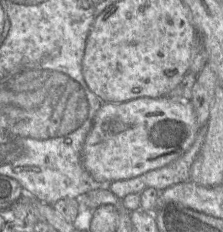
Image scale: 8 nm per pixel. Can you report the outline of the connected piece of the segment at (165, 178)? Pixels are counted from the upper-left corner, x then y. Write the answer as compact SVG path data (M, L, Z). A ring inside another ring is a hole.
M207 126L199 128L191 147L166 166L131 179L112 182L107 186L108 189L121 200L129 194L140 194L146 188L161 192L175 184L189 181L191 166L201 149L206 132Z

